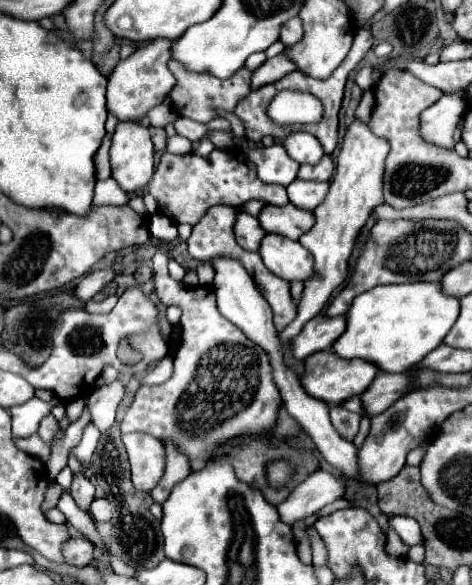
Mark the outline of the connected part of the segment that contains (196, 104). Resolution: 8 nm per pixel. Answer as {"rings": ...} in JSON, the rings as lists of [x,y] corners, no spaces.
{"rings":[[[173,61],[169,63],[169,71],[175,75],[177,83],[169,93],[169,99],[173,101],[173,111],[181,117],[193,119],[197,123],[209,123],[219,117],[219,111],[229,111],[233,113],[235,105],[251,91],[249,81],[251,81],[251,71],[249,69],[239,69],[231,79],[215,79],[215,75],[203,75],[203,73],[191,73],[181,67],[181,63]]]}

